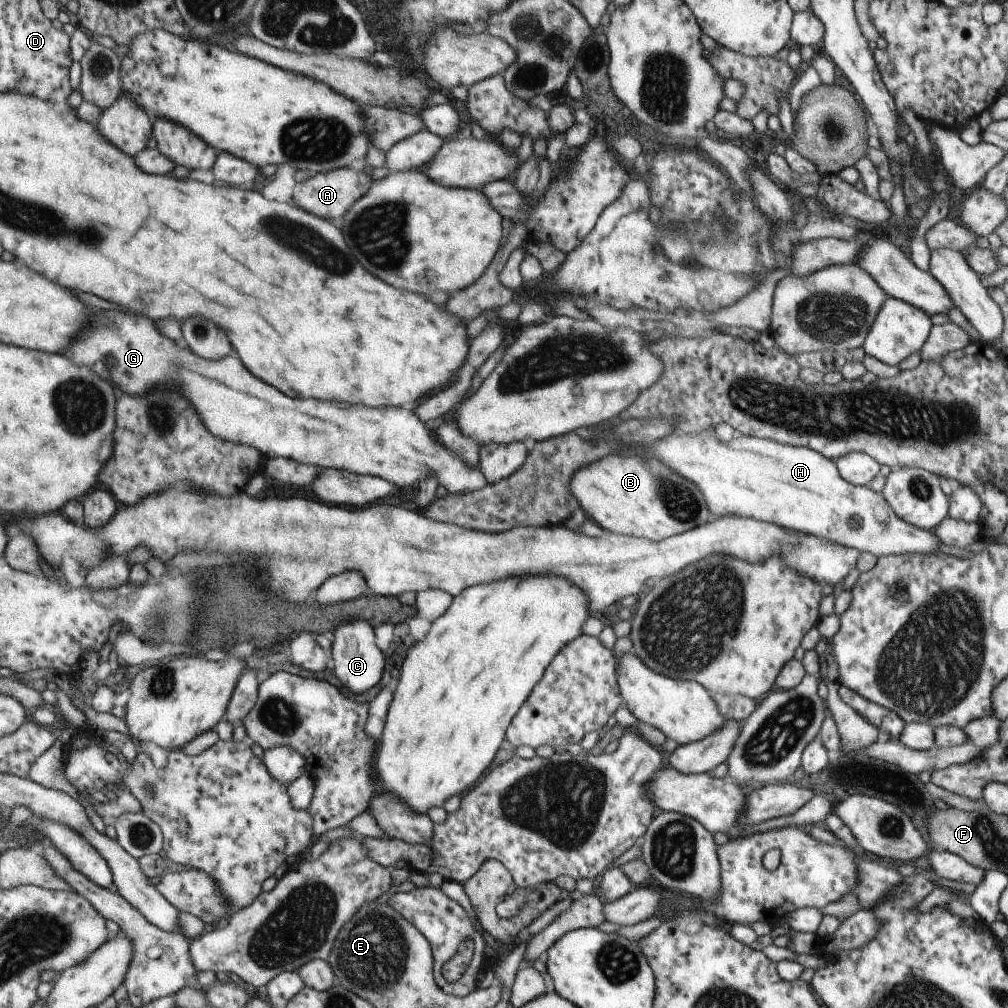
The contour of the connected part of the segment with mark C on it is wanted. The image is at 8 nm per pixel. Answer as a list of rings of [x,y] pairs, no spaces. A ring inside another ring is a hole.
[[[352,620],[334,628],[331,637],[331,649],[334,659],[333,674],[352,694],[362,694],[370,690],[382,678],[385,660],[383,652],[376,644],[375,628],[366,620]]]

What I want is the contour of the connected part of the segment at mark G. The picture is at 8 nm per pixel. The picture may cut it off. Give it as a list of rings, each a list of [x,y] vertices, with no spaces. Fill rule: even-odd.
[[[106,312],[102,318],[94,320],[94,326],[88,332],[84,332],[76,340],[76,346],[72,344],[64,356],[76,360],[78,364],[90,366],[102,378],[112,380],[116,386],[122,388],[124,396],[144,396],[146,390],[158,388],[158,384],[176,384],[182,390],[182,396],[186,396],[186,400],[194,406],[194,412],[198,412],[202,424],[213,432],[218,440],[250,446],[263,455],[284,456],[306,464],[318,464],[324,468],[372,474],[388,482],[394,482],[400,488],[412,488],[432,474],[436,476],[438,485],[444,486],[452,495],[463,496],[488,484],[479,468],[468,466],[461,456],[448,450],[443,442],[438,442],[432,432],[433,426],[424,424],[410,410],[398,410],[392,406],[368,408],[354,404],[330,404],[320,400],[292,400],[276,388],[262,384],[262,380],[254,378],[238,360],[238,356],[226,356],[218,362],[194,356],[194,352],[182,350],[172,340],[158,334],[152,322],[144,316]]]

